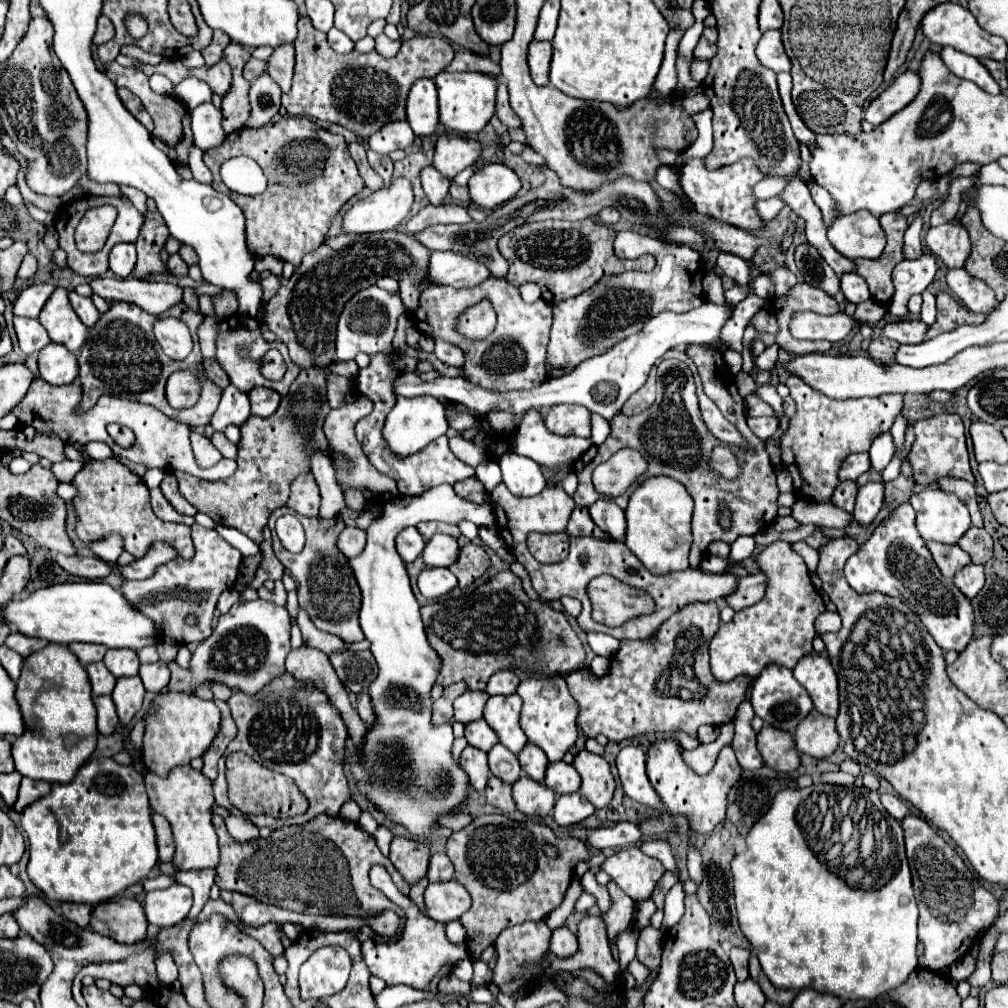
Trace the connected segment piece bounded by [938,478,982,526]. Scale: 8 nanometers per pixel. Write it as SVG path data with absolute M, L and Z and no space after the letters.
M942 478L938 482L938 486L944 492L956 494L964 502L964 506L968 506L968 510L972 514L972 526L982 526L982 514L980 514L978 502L976 502L976 490L970 482L964 482L964 480L958 480L958 478Z

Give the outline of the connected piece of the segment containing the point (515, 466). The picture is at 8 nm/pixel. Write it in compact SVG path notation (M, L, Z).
M504 452L498 460L506 488L516 496L536 496L546 486L544 476L534 460L516 452Z

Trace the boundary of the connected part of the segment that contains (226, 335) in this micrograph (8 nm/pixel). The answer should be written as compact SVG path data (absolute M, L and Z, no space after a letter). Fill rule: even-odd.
M234 314L234 316L230 316L230 318L226 318L226 320L220 322L216 360L218 360L218 364L226 370L230 382L232 382L238 390L242 390L242 392L250 392L250 390L256 388L256 386L266 386L266 388L276 390L280 396L284 396L284 394L288 394L290 384L292 384L292 382L298 378L298 374L300 374L300 368L294 366L292 360L288 358L288 348L286 348L282 342L278 342L278 340L272 342L272 344L270 344L270 342L264 342L264 338L260 336L260 322L258 322L256 318L250 318L250 316L244 316L244 314ZM270 348L278 348L278 350L282 352L284 360L286 360L286 366L288 366L288 372L286 372L286 376L284 376L280 382L270 382L270 380L266 380L266 378L260 374L260 364L258 364L258 362L260 362L262 354L268 352Z

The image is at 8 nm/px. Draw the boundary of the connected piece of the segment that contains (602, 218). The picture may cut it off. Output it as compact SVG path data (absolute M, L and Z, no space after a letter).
M606 207L604 210L600 210L600 214L596 216L600 224L606 224L606 226L612 226L618 222L618 212L614 207Z

